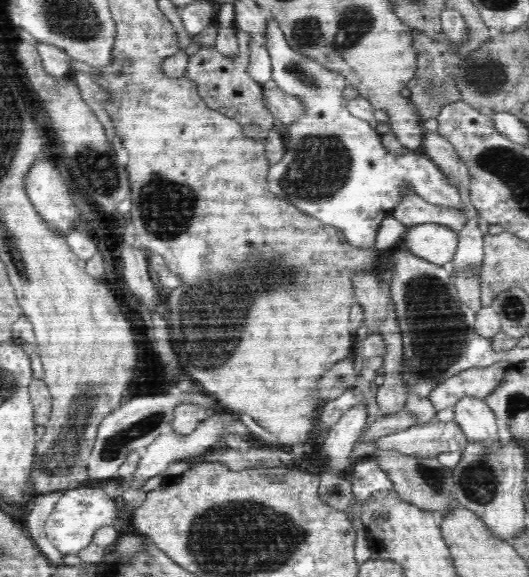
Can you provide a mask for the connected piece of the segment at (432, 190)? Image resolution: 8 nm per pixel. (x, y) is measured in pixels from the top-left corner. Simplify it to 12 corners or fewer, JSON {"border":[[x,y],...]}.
{"border":[[274,18],[272,79],[305,114],[269,190],[375,246],[404,200],[465,208],[428,155],[389,153],[344,76]]}

